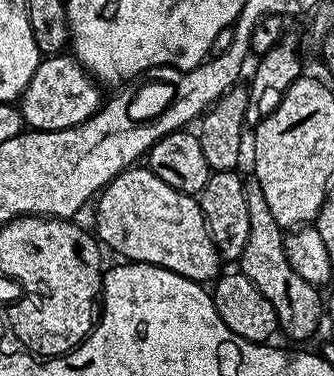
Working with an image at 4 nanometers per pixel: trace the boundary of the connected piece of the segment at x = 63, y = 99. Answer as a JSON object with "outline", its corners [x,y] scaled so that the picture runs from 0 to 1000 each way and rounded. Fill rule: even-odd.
{"outline":[[[204,141],[126,152],[93,223],[57,263],[63,322],[90,346],[198,346],[249,330],[308,279],[299,237],[278,199]]]}

